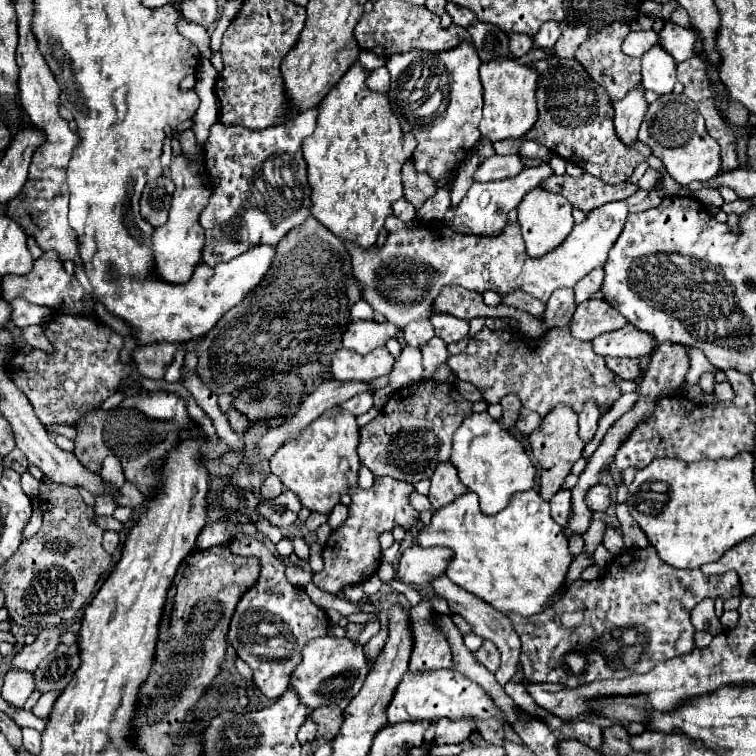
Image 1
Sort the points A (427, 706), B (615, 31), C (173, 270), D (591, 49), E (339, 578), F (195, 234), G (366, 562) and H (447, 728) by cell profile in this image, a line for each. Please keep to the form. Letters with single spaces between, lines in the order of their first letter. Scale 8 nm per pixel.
A
B D
C F
E G
H

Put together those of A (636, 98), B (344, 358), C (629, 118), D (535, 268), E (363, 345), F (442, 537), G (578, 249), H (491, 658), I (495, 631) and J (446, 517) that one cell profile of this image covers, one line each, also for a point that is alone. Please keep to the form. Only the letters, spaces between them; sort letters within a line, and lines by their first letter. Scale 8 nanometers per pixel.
A C
B
D G
E
F J
H
I

